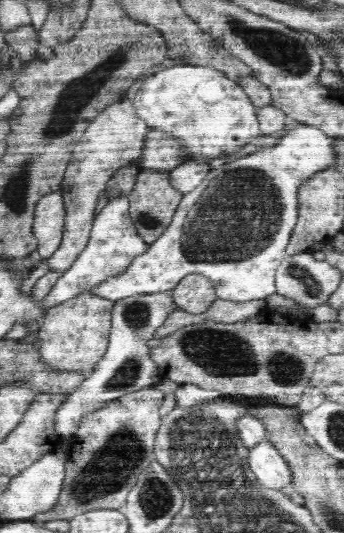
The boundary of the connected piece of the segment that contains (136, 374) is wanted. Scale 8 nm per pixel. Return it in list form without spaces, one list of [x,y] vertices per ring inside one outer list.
[[[171,291],[139,293],[115,301],[112,308],[108,347],[103,358],[94,366],[94,370],[90,372],[91,376],[66,396],[56,412],[55,433],[61,440],[75,438],[81,420],[87,412],[103,408],[105,404],[121,396],[137,392],[150,385],[157,386],[161,382],[162,375],[157,364],[150,357],[151,348],[147,347],[146,342],[154,338],[155,331],[162,326],[167,315],[176,308]]]

